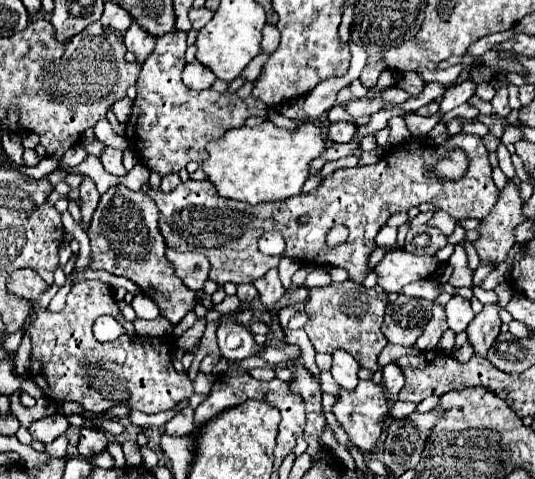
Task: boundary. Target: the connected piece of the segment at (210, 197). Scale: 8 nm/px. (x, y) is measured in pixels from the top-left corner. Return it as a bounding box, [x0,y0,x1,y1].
[141,133,499,285]

